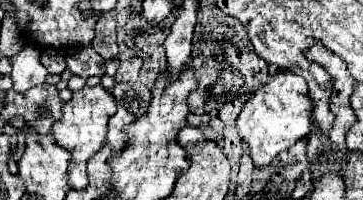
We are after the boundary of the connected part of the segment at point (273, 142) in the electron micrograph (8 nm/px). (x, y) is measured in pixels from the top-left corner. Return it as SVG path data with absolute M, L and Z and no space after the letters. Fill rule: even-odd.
M293 72L269 74L267 84L255 90L255 94L251 96L251 100L247 100L245 108L237 118L239 134L243 138L243 144L249 148L255 166L257 168L269 166L279 152L287 150L299 138L307 138L313 126L311 112L313 112L313 100L309 98L307 84L305 80L301 80L301 76Z

